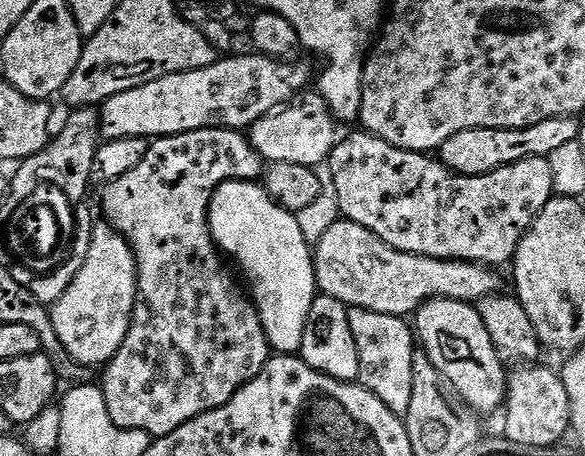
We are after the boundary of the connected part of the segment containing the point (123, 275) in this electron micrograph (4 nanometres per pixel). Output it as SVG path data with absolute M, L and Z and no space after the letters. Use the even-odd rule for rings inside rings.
M101 225L88 235L90 252L80 265L80 273L68 285L68 290L64 292L64 297L52 305L52 318L54 328L68 353L77 363L83 363L85 367L91 369L99 365L109 363L110 358L120 349L124 337L130 328L130 319L134 316L134 304L138 302L138 266L134 260L134 250L130 243L121 233L114 230L109 225Z

